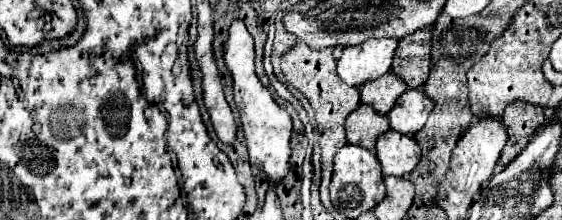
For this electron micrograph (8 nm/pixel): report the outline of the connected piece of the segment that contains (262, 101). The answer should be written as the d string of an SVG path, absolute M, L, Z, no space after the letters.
M235 19L229 29L227 29L227 39L223 45L223 57L225 57L225 65L231 73L233 79L233 91L235 91L235 107L239 111L241 117L241 125L243 125L243 137L249 149L249 157L251 157L251 165L263 167L267 177L273 183L279 183L289 169L289 137L291 137L291 117L285 109L281 109L271 93L267 91L267 87L259 81L259 77L255 75L255 47L253 47L253 37L247 31L245 23L241 19Z

